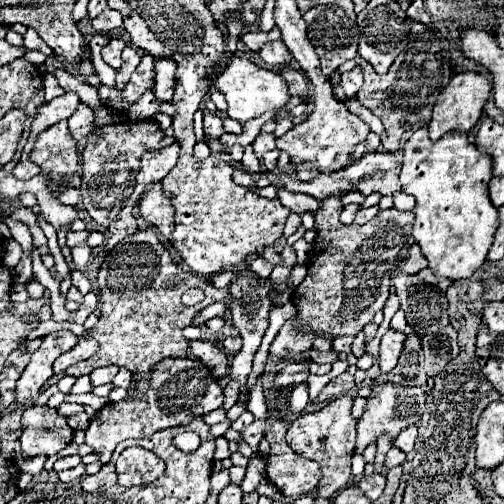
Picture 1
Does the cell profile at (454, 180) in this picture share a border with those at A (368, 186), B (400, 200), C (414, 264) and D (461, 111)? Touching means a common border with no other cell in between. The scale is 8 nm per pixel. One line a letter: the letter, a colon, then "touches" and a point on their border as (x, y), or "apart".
A: touches (399, 180)
B: touches (410, 195)
C: touches (422, 253)
D: touches (444, 134)

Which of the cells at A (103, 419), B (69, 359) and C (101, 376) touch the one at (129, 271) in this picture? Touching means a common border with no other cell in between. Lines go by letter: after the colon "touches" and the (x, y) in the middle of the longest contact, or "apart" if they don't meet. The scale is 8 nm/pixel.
A: touches (151, 375)
B: touches (89, 357)
C: touches (104, 365)

